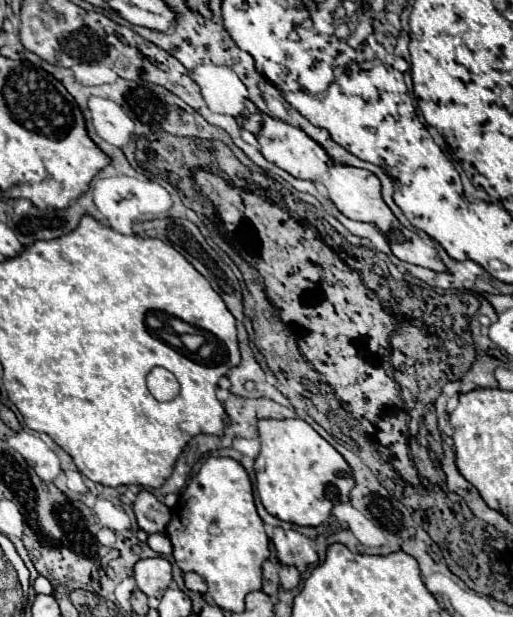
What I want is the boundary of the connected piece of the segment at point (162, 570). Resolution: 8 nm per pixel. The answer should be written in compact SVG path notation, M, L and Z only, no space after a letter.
M164 557L140 559L134 565L134 577L140 591L144 591L148 597L160 599L172 581L172 567Z

